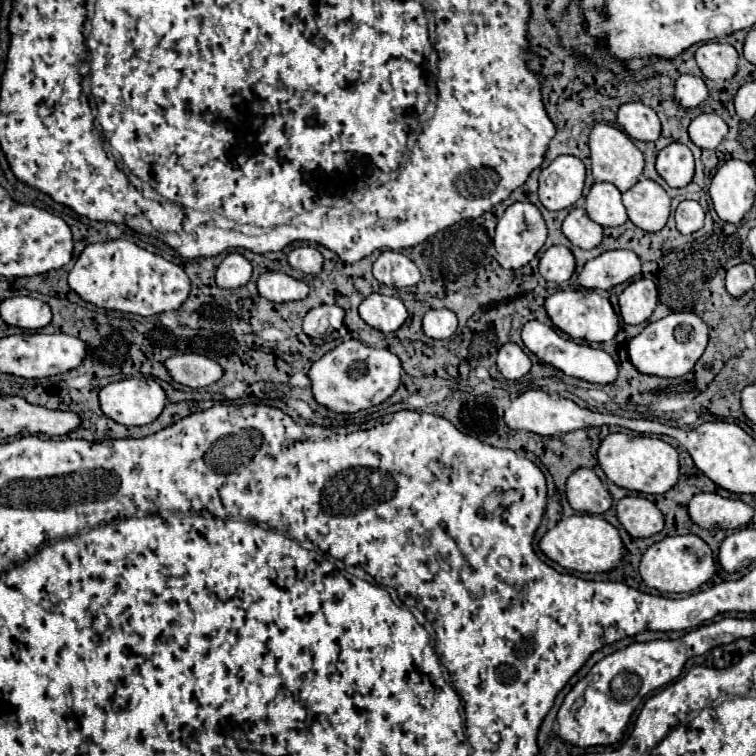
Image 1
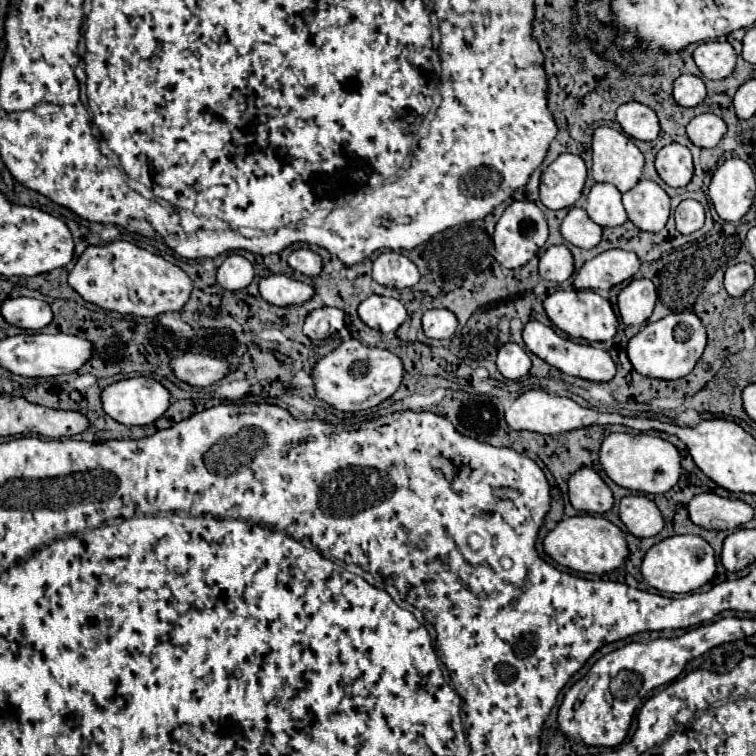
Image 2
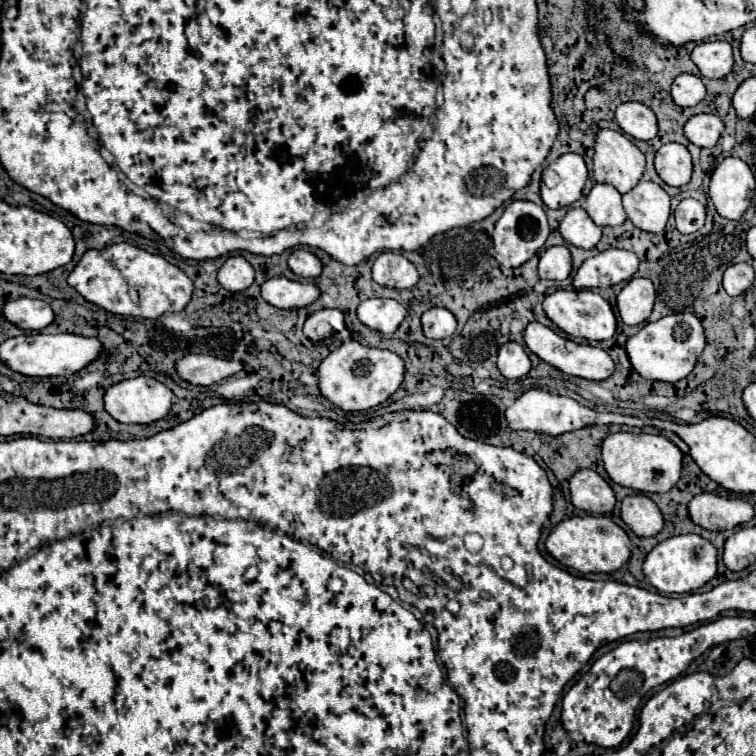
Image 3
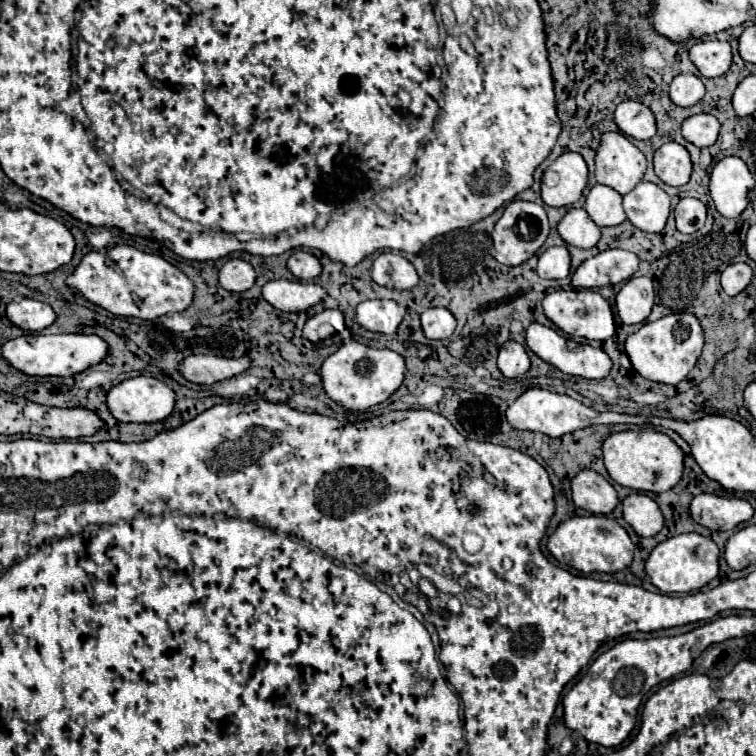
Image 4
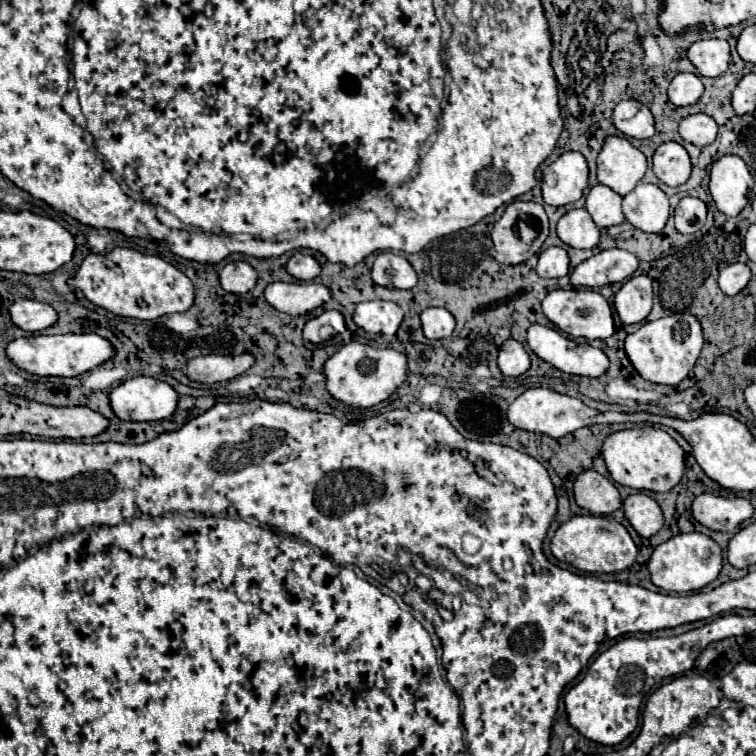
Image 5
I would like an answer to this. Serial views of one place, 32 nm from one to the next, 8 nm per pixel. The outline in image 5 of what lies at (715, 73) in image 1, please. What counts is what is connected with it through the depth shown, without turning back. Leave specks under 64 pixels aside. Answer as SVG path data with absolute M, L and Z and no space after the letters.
M718 38L698 40L688 48L688 58L702 76L716 78L730 66L730 44Z

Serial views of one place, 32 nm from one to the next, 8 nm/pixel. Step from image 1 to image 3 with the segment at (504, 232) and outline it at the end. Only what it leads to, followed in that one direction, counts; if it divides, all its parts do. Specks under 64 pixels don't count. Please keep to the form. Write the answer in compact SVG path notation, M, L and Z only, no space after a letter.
M514 200L512 204L506 206L504 214L496 222L496 228L494 228L494 234L492 234L494 250L496 250L494 258L506 268L518 268L524 262L528 262L544 246L548 234L550 234L550 228L548 228L548 220L546 220L542 206L538 206L534 202Z

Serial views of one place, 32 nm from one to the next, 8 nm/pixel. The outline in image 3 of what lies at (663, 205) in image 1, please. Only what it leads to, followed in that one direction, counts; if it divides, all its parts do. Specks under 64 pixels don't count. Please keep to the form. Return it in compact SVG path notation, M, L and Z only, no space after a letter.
M640 180L622 196L628 220L644 232L662 232L670 216L670 196L656 184Z

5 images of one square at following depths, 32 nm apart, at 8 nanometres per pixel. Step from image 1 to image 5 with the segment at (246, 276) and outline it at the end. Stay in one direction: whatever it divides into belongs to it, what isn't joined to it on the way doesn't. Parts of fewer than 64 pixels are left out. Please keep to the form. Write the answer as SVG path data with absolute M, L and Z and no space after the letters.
M242 260L236 262L228 262L222 270L220 270L220 284L226 292L232 294L244 294L248 290L254 288L256 284L256 270Z

